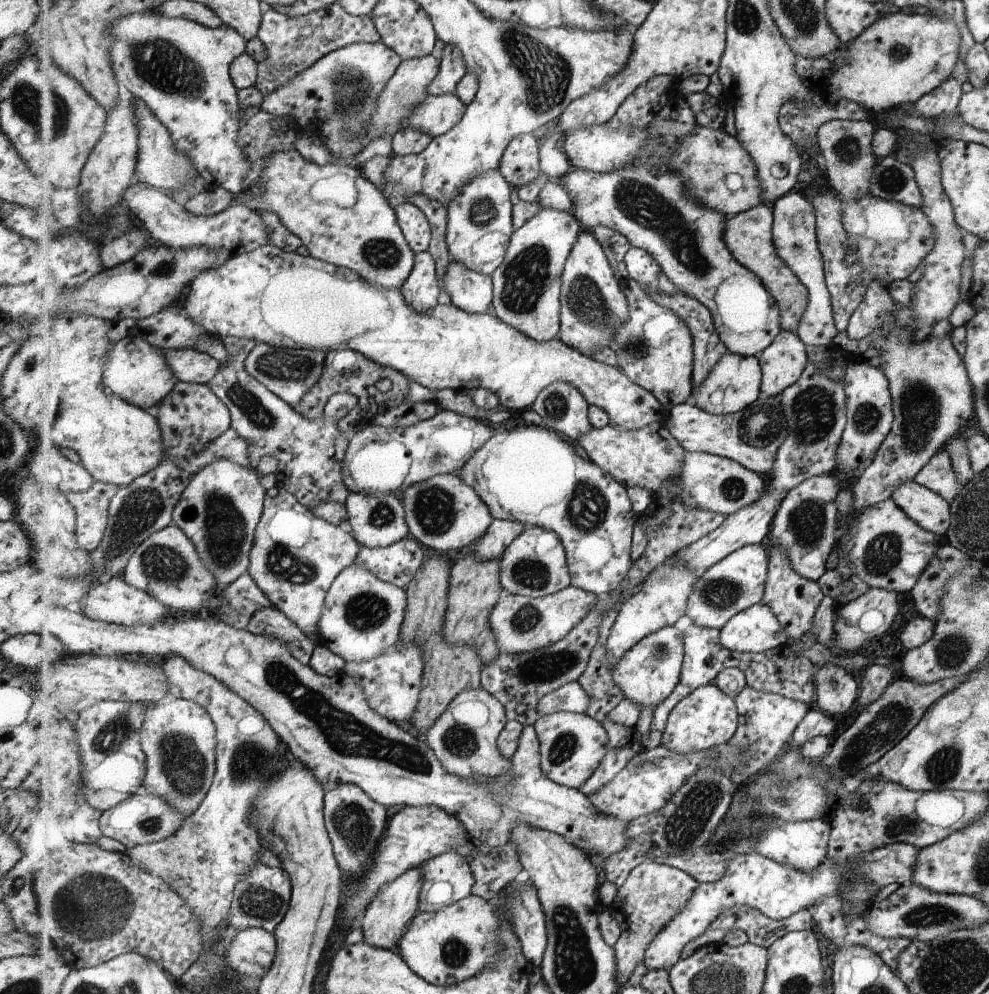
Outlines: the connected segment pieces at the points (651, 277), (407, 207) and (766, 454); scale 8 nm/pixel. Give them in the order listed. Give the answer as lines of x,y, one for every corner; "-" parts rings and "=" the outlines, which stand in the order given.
631,246
624,256
624,264
629,278
640,284
645,284
645,286
657,286
657,280
661,276
662,268
650,252
=
411,201
399,204
395,209
413,252
428,251
432,243
432,224
424,210
=
778,394
765,399
764,402
759,400
758,405
748,406
733,414
722,415
707,412
690,401
666,412
662,423
675,435
676,441
686,451
721,455
767,477
775,466
777,452
789,434
781,400
782,394

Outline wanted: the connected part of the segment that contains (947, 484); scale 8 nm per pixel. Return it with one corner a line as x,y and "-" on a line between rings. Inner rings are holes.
941,449
935,456
925,463
913,479
917,484
924,486
941,496
945,502
951,504
964,490
955,470
952,468
951,457
946,449

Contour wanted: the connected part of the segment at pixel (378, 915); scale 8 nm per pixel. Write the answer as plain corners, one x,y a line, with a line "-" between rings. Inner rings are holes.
422,865
411,868
411,870
399,876
391,884
381,888
379,894
373,898
373,902
369,904
369,908
367,908
362,920
365,941
379,948
397,951
401,938
408,930
408,926
420,912
420,895
424,886
425,870

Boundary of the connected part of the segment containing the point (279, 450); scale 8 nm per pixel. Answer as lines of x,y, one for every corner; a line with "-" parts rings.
234,336
221,340
229,353
229,360
220,364
220,371
209,384
228,405
232,427
249,444
249,460
253,467
257,467
266,456
275,456
280,462
276,472
279,486
292,492
310,509
325,502
345,505
352,491
344,476
344,460
351,433
347,427
342,427
342,421
343,418
350,419
350,413
359,404
357,396
334,394
326,404
325,418
309,420
247,369
249,353
258,342

